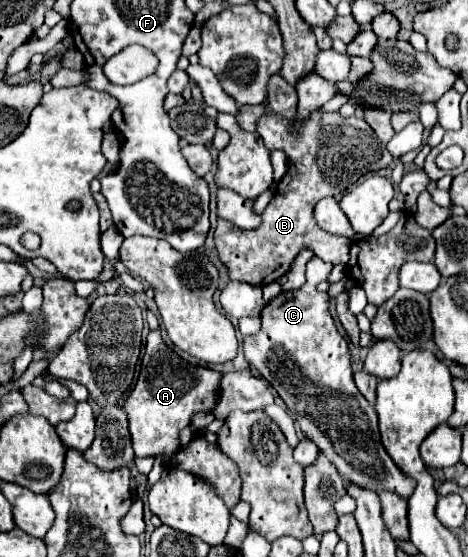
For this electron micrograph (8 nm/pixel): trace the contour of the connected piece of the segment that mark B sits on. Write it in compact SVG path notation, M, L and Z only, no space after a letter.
M312 112L302 128L300 136L290 132L290 122L280 116L262 116L258 122L258 134L264 144L272 144L270 148L280 148L288 154L288 174L280 180L274 198L266 206L262 214L262 224L254 230L240 230L224 220L218 220L214 232L214 244L218 250L220 262L228 268L232 280L248 282L254 286L266 286L282 278L300 250L314 250L314 254L330 264L346 264L350 252L350 240L342 236L332 236L320 230L312 218L312 210L316 202L324 196L336 196L346 192L358 178L368 172L376 172L380 168L390 166L394 160L388 148L374 136L374 130L362 116L358 118L342 118L338 112L318 114Z

